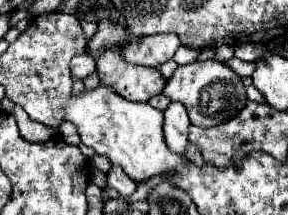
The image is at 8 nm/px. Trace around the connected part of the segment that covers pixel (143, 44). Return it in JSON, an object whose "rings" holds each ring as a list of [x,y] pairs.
{"rings":[[[176,34],[142,36],[126,46],[124,58],[132,64],[156,68],[156,66],[162,66],[164,62],[172,60],[178,46],[180,46],[180,40]]]}

